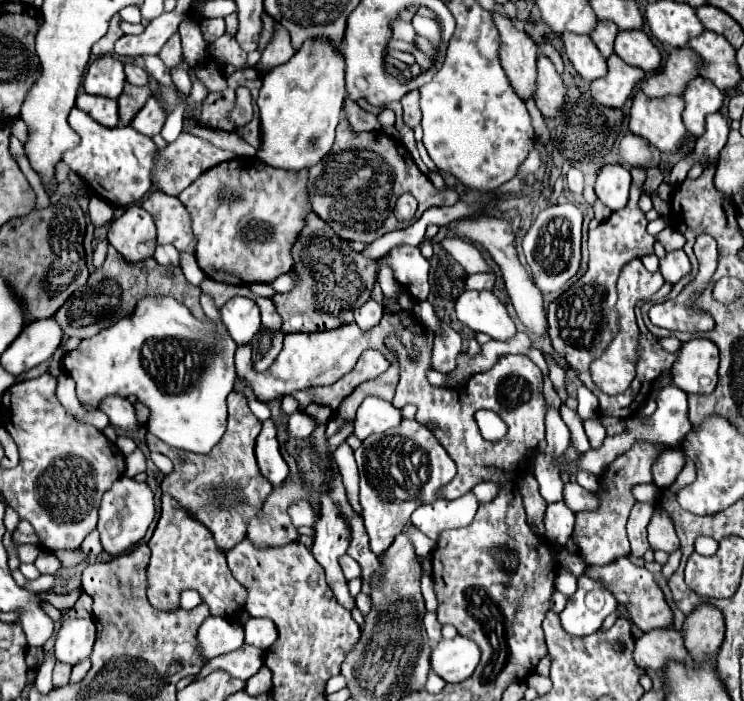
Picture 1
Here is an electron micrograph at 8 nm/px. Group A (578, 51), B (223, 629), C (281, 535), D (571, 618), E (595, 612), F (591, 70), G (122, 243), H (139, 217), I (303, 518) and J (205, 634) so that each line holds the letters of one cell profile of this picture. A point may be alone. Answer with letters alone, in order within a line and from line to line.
A F
B J
C
D E
G H
I

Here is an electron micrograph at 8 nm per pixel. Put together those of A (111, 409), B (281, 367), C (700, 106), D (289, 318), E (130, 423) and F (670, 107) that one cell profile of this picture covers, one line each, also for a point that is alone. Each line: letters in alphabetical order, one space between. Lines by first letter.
A E
B
C
D
F

